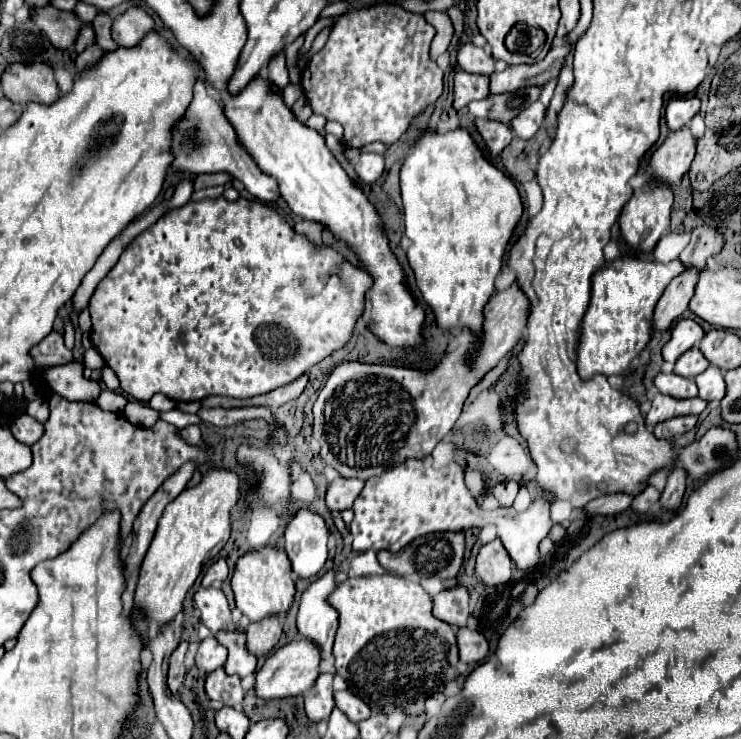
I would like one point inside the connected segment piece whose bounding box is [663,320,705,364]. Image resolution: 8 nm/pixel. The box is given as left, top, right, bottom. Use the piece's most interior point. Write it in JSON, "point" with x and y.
{"point":[685,334]}

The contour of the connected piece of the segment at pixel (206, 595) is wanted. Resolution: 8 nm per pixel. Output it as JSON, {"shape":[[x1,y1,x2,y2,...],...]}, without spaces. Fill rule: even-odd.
{"shape":[[199,588,195,592,195,606,201,612,201,622,213,634,217,634,221,630,229,630,229,632,245,630,245,626,241,626,241,622,233,620,227,598,219,588]]}

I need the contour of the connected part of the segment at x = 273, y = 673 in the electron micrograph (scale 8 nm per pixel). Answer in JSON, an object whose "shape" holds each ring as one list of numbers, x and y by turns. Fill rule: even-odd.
{"shape":[[299,640,299,642,289,642,275,650,261,670,255,676,255,696,261,700,279,700,279,698,291,698,291,696,301,696,305,694,311,684,315,684,319,676,319,648,315,648,309,640]]}

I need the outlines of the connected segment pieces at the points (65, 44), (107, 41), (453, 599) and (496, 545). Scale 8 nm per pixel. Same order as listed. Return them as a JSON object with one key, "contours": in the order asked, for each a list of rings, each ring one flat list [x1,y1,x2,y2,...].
{"contours":[[[51,6,31,8,29,20,35,22,47,34,47,38,55,48,61,48,61,50,73,46,77,32,81,28,81,22,73,12,63,12]],[[99,12,95,16,95,20,91,22,93,30,95,30,95,42,103,48,103,50,115,50,117,44,111,38,111,16,107,12]],[[455,586,439,592,433,598,433,616,451,624,453,628,461,628,469,618,469,592,465,586]],[[499,538,485,544,477,554,477,578,487,586,505,584,511,578,513,568,515,564]]]}

